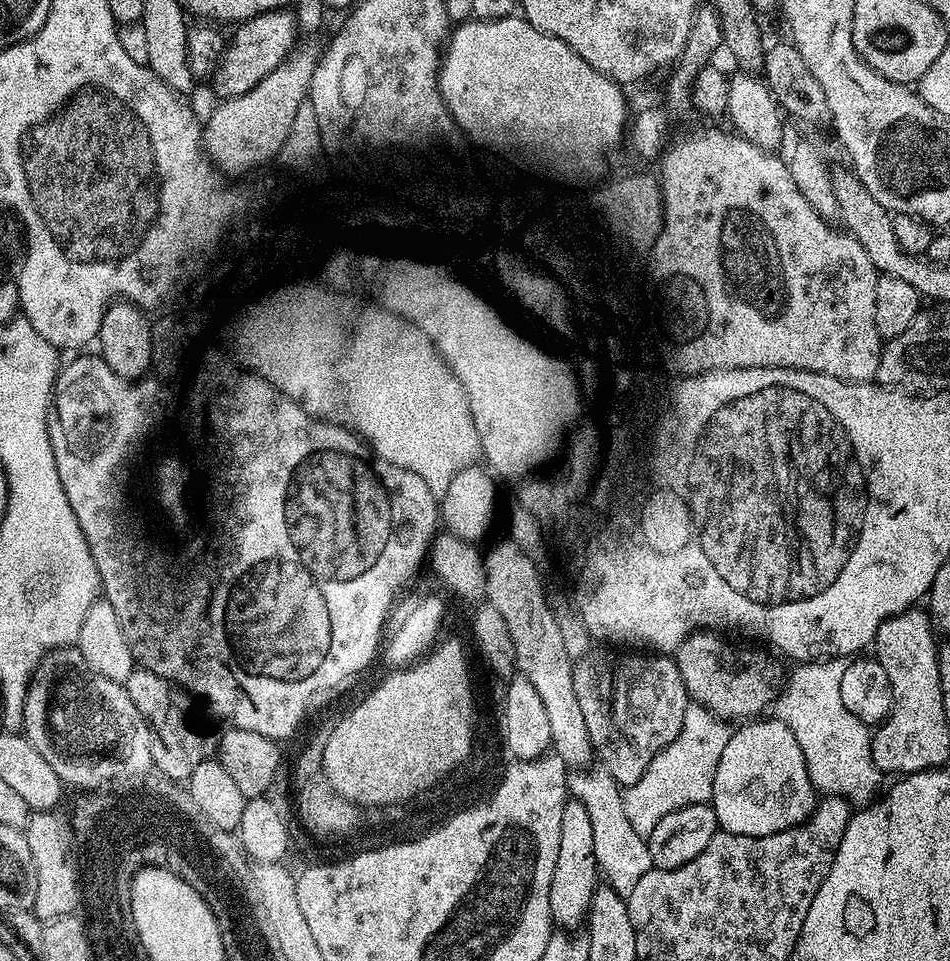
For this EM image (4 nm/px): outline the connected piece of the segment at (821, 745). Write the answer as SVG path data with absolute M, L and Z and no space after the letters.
M825 658L793 667L796 669L792 677L789 680L787 677L786 685L774 702L774 716L784 723L794 738L798 738L802 758L806 758L808 777L817 793L842 796L853 806L867 806L881 791L882 773L874 762L873 733L869 725L854 718L842 702L844 666L843 659Z

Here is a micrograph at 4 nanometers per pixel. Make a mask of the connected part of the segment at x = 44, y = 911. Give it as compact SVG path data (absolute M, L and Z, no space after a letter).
M55 811L37 812L30 817L24 833L30 848L31 866L35 870L35 902L32 907L34 914L44 917L54 916L60 912L71 911L76 908L78 898L77 882L72 876L71 865L68 864L72 851L69 842L72 823L65 816L58 816Z

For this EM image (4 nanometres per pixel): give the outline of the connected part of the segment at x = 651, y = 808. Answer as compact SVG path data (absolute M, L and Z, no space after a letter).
M689 703L678 738L674 738L674 742L670 742L666 750L656 755L646 774L642 774L636 784L629 784L623 789L624 809L630 826L634 826L640 836L647 838L654 826L658 826L658 822L666 818L666 814L682 810L691 804L709 803L722 750L726 750L726 742L733 738L734 732L729 721L721 720L700 704Z

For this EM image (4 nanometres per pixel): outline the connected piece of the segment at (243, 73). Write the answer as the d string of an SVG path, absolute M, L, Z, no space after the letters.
M275 8L273 12L260 12L249 20L239 21L233 28L236 29L233 30L232 37L227 37L214 72L217 97L220 98L246 94L246 90L258 86L266 74L273 72L288 57L298 38L295 11L283 8Z

